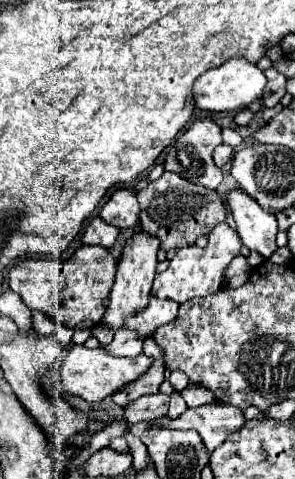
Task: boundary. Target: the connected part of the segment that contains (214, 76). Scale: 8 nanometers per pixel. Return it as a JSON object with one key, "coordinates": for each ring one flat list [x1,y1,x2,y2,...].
{"coordinates":[[229,59,221,67,209,69,195,81,195,85,193,85,195,107,201,111,235,113,235,111,249,107,253,101,257,101,263,95,265,85,267,85,267,79,257,65,247,63,245,59]]}

